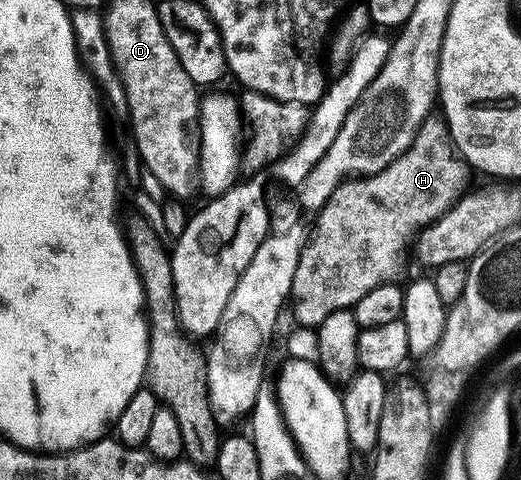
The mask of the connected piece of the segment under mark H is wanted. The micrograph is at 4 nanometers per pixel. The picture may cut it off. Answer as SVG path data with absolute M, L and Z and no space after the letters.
M430 114L419 126L419 130L415 134L411 146L402 156L395 158L378 172L365 174L360 178L346 178L340 181L337 188L329 195L329 201L316 213L317 225L314 226L313 232L311 228L311 231L308 233L301 250L299 266L295 266L295 278L293 279L293 291L291 293L294 321L296 321L298 325L320 326L324 319L327 318L328 315L331 315L333 311L337 309L352 309L353 305L359 302L359 298L363 298L363 294L367 294L375 286L400 281L400 276L405 272L405 260L401 255L403 255L408 248L410 251L415 237L422 229L432 226L441 216L446 216L446 214L452 210L453 205L456 204L462 196L466 195L467 189L470 187L470 185L468 186L469 175L471 175L469 163L465 160L465 157L458 152L457 145L453 143L453 138L449 133L449 125L445 123L440 115Z

